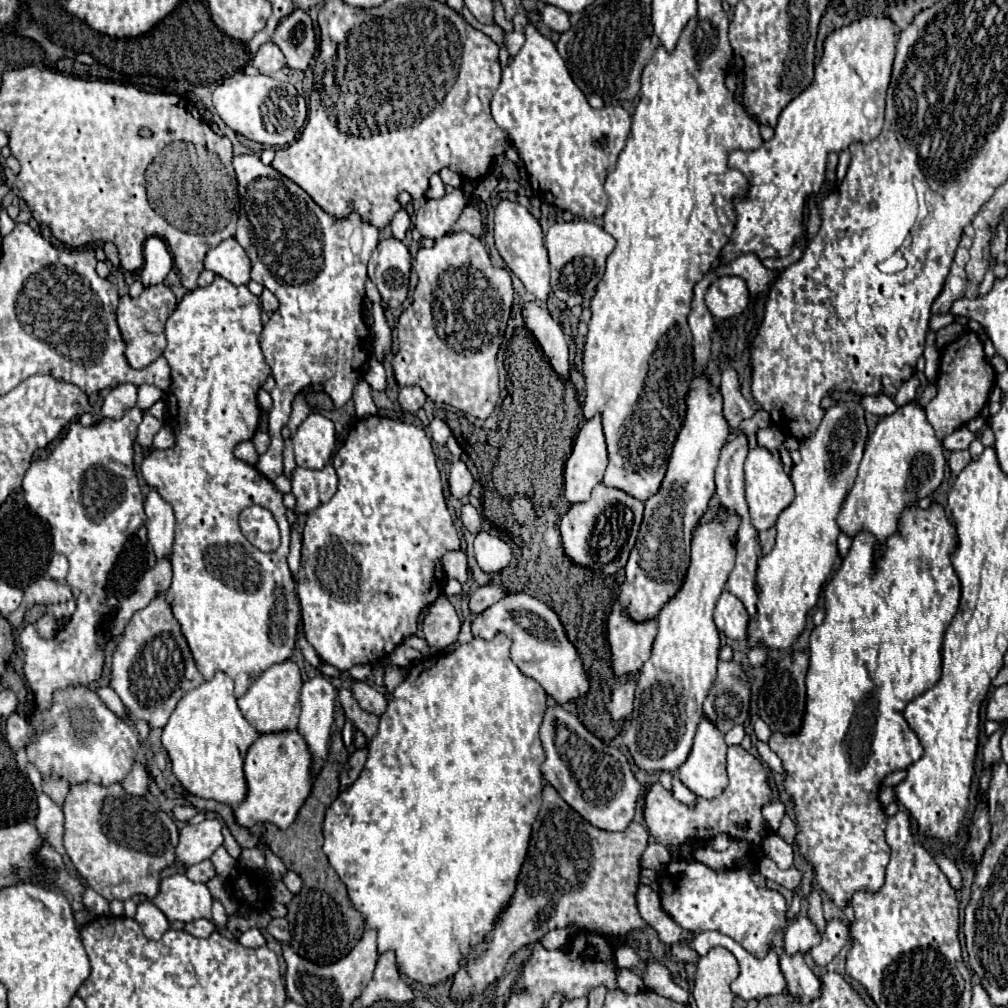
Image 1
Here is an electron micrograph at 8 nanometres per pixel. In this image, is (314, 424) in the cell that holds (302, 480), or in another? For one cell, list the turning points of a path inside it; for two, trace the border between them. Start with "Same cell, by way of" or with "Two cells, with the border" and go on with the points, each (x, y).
Two cells, with the border (298, 467), (311, 468), (312, 470), (321, 470), (322, 468), (324, 468), (324, 466), (326, 466), (326, 464), (331, 463)

